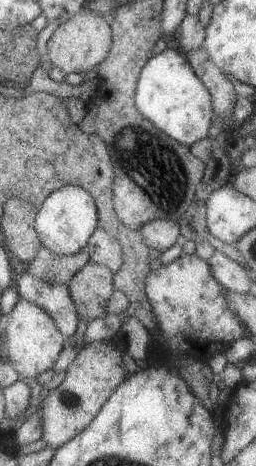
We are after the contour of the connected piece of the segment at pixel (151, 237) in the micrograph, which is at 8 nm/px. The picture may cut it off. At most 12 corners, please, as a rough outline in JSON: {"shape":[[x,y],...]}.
{"shape":[[172,219],[148,221],[137,233],[148,248],[169,249],[180,236]]}

